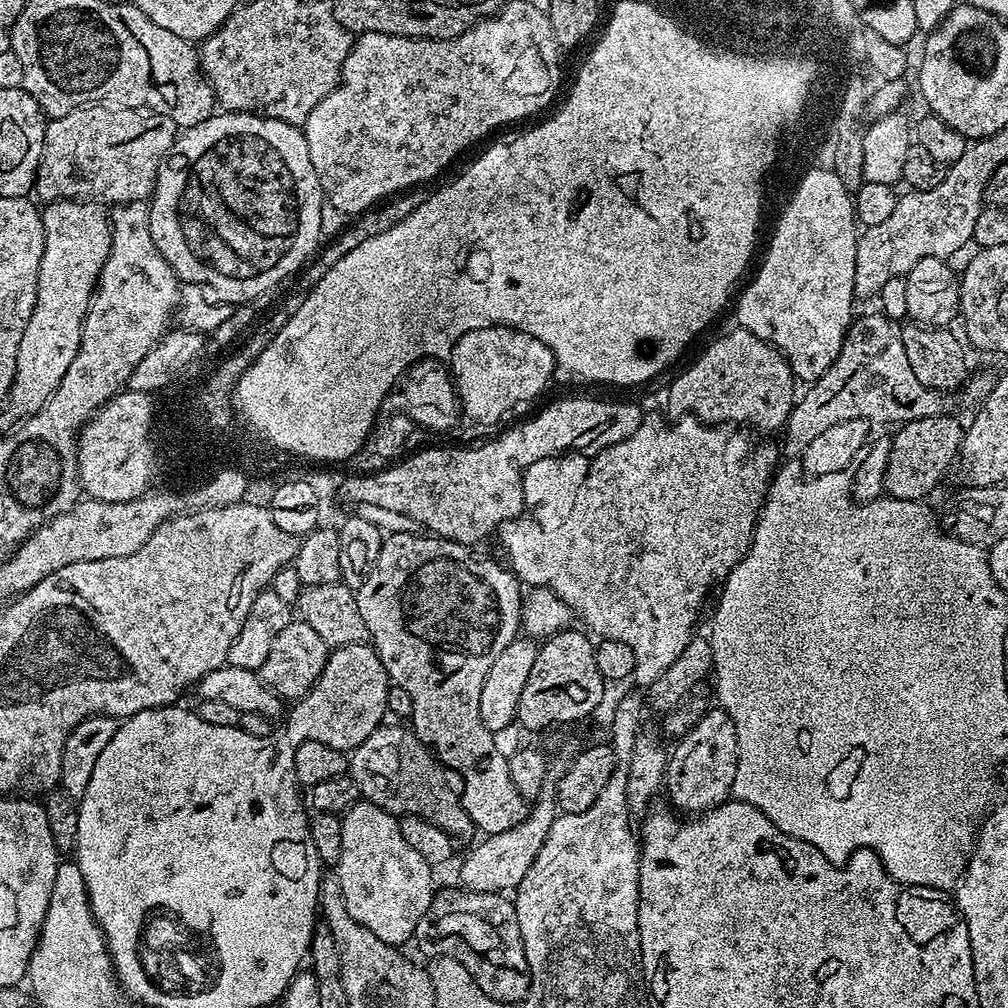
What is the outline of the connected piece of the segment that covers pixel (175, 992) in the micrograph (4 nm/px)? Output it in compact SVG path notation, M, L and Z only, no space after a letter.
M148 904L144 908L140 924L136 924L136 964L140 964L140 972L144 972L144 980L156 988L160 996L172 996L175 1000L197 1000L200 996L209 996L220 988L220 976L224 976L224 956L220 956L220 944L216 944L216 936L204 928L196 928L196 924L188 924L176 908L168 908L168 904Z

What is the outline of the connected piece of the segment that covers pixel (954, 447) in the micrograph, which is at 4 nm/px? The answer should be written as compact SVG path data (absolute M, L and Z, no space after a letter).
M935 416L934 418L918 418L895 429L896 436L891 437L890 462L886 462L886 478L884 486L887 495L893 500L923 501L940 484L940 479L948 472L948 467L957 463L960 455L960 443L964 440L963 423L959 424L956 416Z

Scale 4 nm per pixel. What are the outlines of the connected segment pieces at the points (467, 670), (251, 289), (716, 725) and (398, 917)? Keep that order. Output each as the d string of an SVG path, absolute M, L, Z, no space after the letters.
M416 532L385 535L376 565L362 586L355 589L358 614L362 614L362 622L366 622L368 640L380 656L389 681L402 686L414 701L411 731L435 752L436 759L444 767L460 777L460 801L473 829L484 836L502 834L502 830L510 830L528 817L530 804L518 794L510 778L508 757L498 754L493 732L486 730L482 722L478 702L482 682L486 682L494 658L498 658L521 631L522 585L503 563L495 564L479 556L467 544L442 540L431 534L420 535Z
M225 112L213 114L206 122L198 122L198 126L185 128L176 137L168 156L160 163L156 175L156 188L152 191L148 204L148 221L150 222L150 238L154 238L154 246L166 258L166 262L174 270L176 279L188 286L203 290L211 299L239 306L263 292L280 284L291 272L296 272L308 260L308 255L322 240L322 206L326 203L324 192L320 189L318 174L314 174L314 162L310 162L310 149L306 147L306 138L297 125L287 124L281 120L271 120L268 116L257 116L251 112Z
M713 706L712 709L707 709L706 714L701 715L697 724L692 727L690 732L687 732L684 737L675 741L676 749L671 749L670 755L667 757L667 773L666 773L666 792L668 790L668 800L673 809L680 814L699 814L701 812L709 812L711 808L716 808L718 805L725 803L726 798L732 796L732 772L738 770L738 734L734 730L731 722L728 722L728 713L719 706Z
M363 798L357 800L347 812L340 816L340 837L342 838L342 854L334 865L334 874L342 888L342 898L346 904L346 910L350 912L350 918L354 918L382 942L393 946L404 946L412 935L413 937L417 935L416 927L419 926L420 919L428 916L428 907L431 906L434 895L433 865L427 864L422 854L418 854L418 850L414 850L402 838L397 817Z

